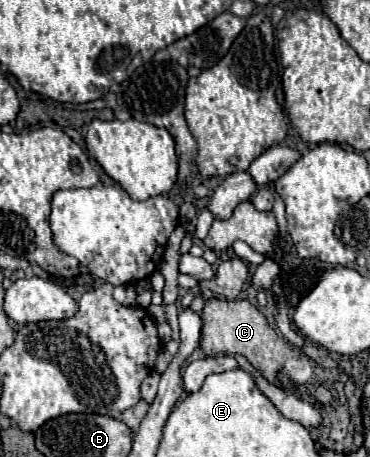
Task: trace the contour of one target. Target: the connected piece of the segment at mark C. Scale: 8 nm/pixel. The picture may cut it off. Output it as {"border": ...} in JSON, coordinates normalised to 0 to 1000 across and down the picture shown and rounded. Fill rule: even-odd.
{"border":[[[570,652],[554,661],[554,674],[543,683],[543,700],[549,700],[549,722],[543,722],[543,761],[559,779],[586,779],[586,775],[651,775],[662,779],[678,801],[716,823],[732,840],[786,853],[781,840],[792,845],[814,845],[814,840],[873,840],[873,845],[895,845],[900,836],[889,832],[884,805],[851,796],[830,775],[819,775],[808,761],[776,753],[765,740],[754,740],[754,731],[727,713],[722,696],[695,678],[695,670],[684,670],[673,656],[586,656]],[[792,783],[808,801],[808,823],[803,832],[792,827]],[[824,792],[835,792],[835,823],[819,836],[819,814],[814,805],[824,801]],[[857,801],[868,805],[857,814]]]}

